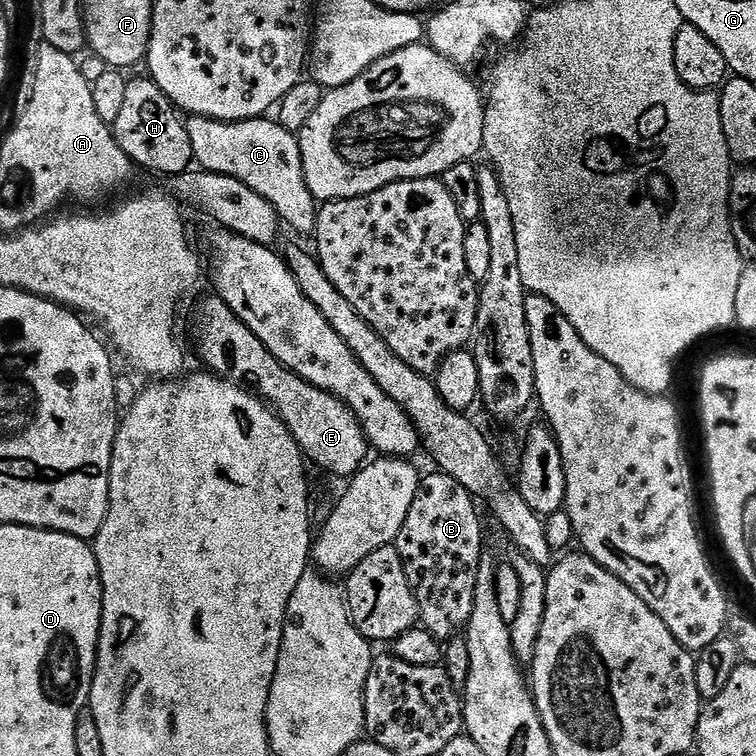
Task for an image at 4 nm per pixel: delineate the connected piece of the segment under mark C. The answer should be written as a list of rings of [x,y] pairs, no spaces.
[[[188,116],[186,127],[193,161],[203,171],[236,178],[274,206],[287,227],[289,224],[296,232],[315,233],[318,201],[306,186],[297,133],[283,128],[275,118],[226,121]]]

